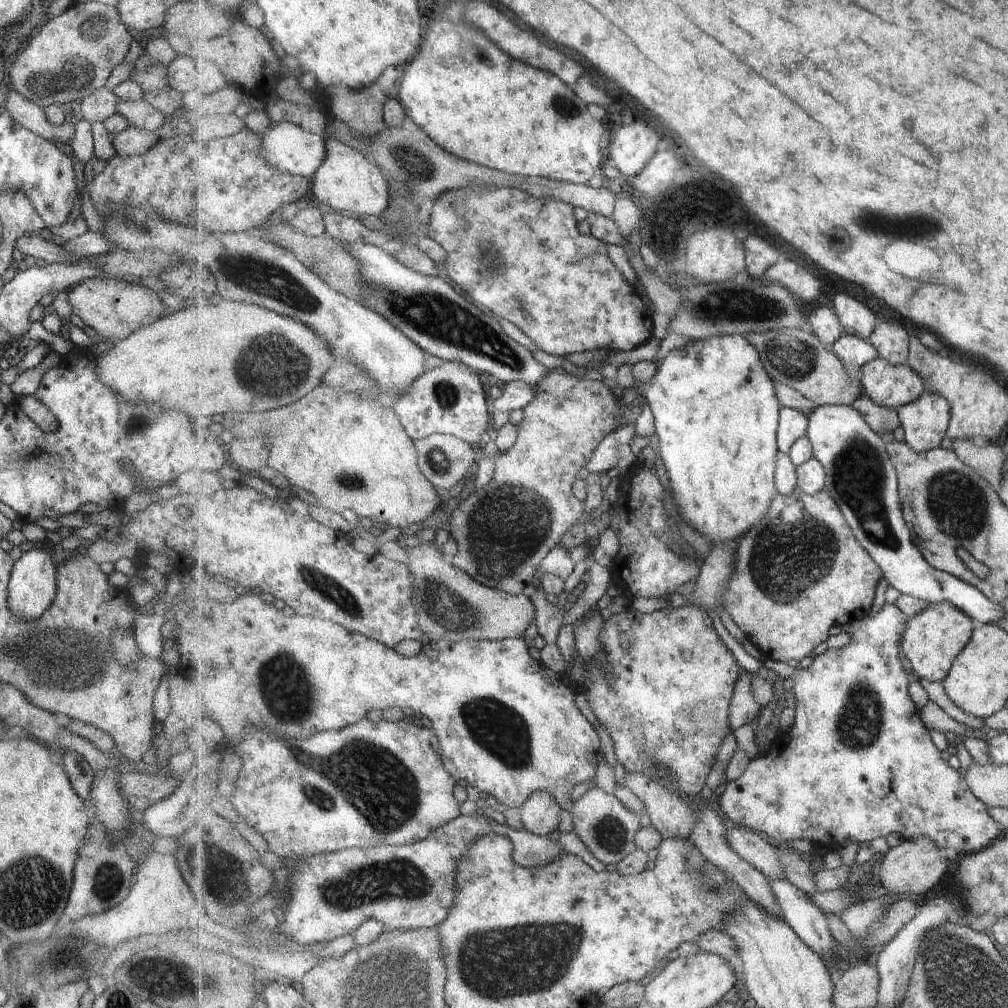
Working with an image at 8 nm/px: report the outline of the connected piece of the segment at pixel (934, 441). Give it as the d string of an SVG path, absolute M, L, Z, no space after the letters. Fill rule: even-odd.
M926 390L915 402L896 410L904 430L904 440L918 453L941 446L948 436L952 417L949 401L937 393Z

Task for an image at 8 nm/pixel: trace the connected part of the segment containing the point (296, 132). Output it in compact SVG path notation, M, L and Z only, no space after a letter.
M272 122L269 128L261 136L262 153L265 162L281 172L287 174L301 175L312 178L325 160L326 149L325 138L318 134L306 131L304 127L294 125L290 122Z

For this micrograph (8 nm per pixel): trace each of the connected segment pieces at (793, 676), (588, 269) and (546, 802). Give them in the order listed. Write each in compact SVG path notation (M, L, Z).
M887 603L881 612L866 616L860 621L853 621L849 633L851 640L840 649L822 649L812 661L803 665L791 665L775 660L765 661L766 666L787 678L787 682L793 686L797 697L795 722L788 732L771 745L771 750L766 752L767 754L760 754L750 761L741 776L727 784L720 801L720 809L725 817L735 825L743 825L755 832L765 832L768 836L784 839L787 843L797 838L808 838L812 843L823 844L829 851L837 851L840 848L839 842L845 838L855 840L860 844L889 836L889 834L898 834L905 841L919 837L933 839L939 848L955 849L957 856L963 857L967 853L983 850L1003 834L1001 826L988 814L985 803L973 794L965 777L941 758L941 752L937 750L929 736L931 734L929 728L921 720L921 709L911 698L910 682L912 680L901 664L901 648L903 648L903 638L908 630L908 624L908 615L896 604Z
M479 185L443 193L428 208L428 232L435 242L438 242L448 252L445 268L450 279L464 290L478 306L485 306L496 318L506 318L519 328L534 344L547 354L562 356L565 361L572 354L579 354L599 349L635 350L641 344L653 338L653 318L648 304L642 300L641 294L633 288L630 282L619 272L619 268L607 256L608 244L601 242L592 235L583 235L577 230L577 220L573 205L552 198L533 198L531 194L519 188L493 188L489 185Z
M545 791L533 793L521 808L521 821L525 829L540 837L546 837L553 830L559 830L563 809Z

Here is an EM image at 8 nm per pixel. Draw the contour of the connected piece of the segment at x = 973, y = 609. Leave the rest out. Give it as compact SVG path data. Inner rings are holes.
M852 405L815 407L808 416L806 435L812 440L814 457L824 466L826 491L836 499L857 540L883 569L890 586L930 605L946 601L982 623L992 623L1003 617L1002 606L986 599L982 590L948 572L936 570L921 556L904 517L899 474L886 442L871 430Z

